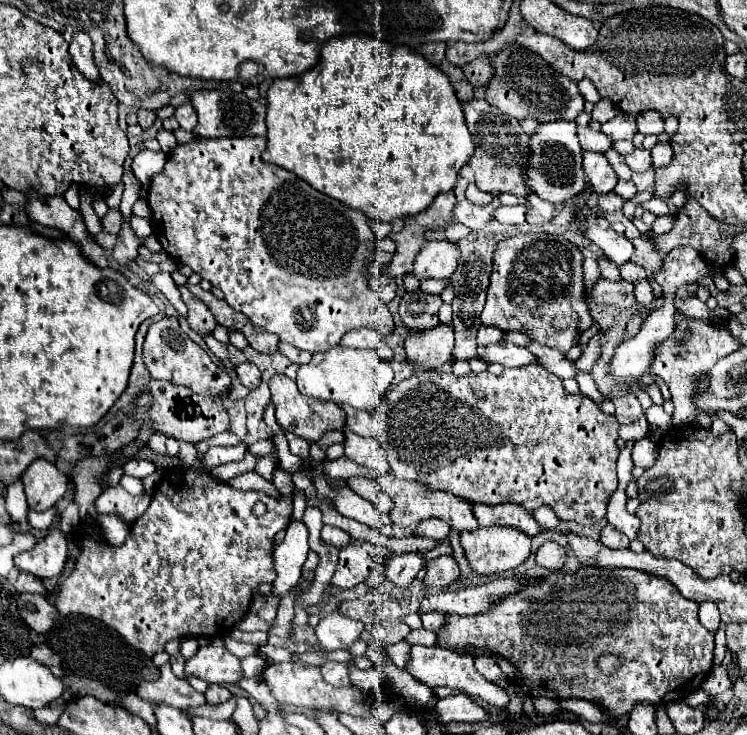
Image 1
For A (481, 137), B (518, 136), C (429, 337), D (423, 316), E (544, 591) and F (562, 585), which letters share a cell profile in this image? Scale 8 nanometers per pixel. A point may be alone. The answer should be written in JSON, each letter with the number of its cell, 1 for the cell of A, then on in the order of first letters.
{"A":1,"B":1,"C":2,"D":3,"E":4,"F":4}

